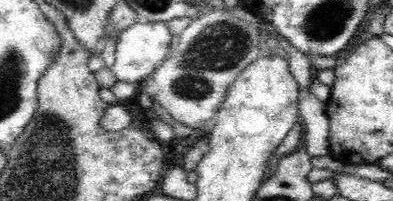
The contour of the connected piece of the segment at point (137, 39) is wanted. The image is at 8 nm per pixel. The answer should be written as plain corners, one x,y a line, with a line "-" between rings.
136,21
135,23
118,36
115,44
115,62
111,66
111,70
114,78
118,81
142,81
145,76
151,75
165,56
171,52
169,46
173,36
170,34
166,21
153,23
139,23

